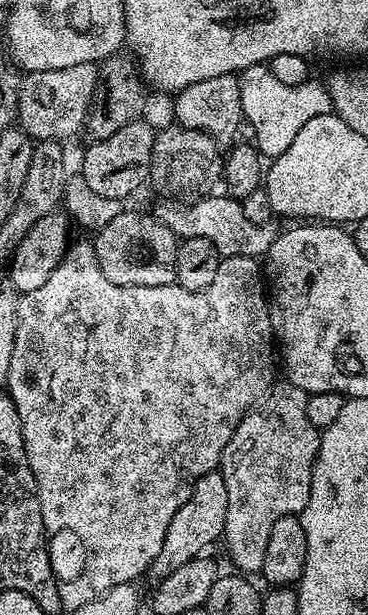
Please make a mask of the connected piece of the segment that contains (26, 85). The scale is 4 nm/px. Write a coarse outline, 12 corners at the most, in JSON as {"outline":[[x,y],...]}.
{"outline":[[88,63],[26,73],[17,124],[35,142],[83,132],[99,88]]}

